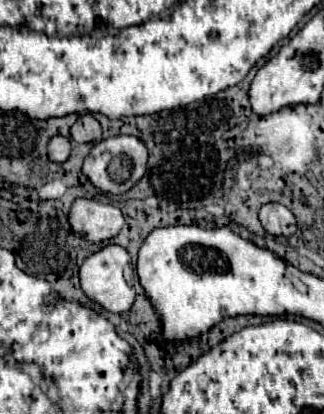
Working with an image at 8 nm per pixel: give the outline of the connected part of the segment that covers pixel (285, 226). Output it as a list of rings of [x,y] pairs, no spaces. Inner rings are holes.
[[[266,203],[260,209],[260,223],[266,233],[274,237],[290,237],[296,231],[296,219],[288,207],[280,203]]]

